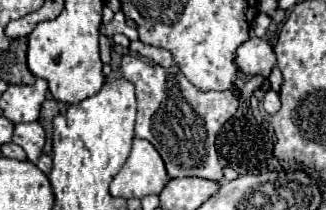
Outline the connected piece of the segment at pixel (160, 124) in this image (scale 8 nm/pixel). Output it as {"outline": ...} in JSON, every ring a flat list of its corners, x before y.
{"outline":[[127,55,121,61,123,77,129,79,135,85,137,93,137,123,135,123,135,137,147,139,163,157,165,169,169,177,201,177,209,179,215,183,223,181,223,165,217,159,217,149,215,149,215,139,219,129,231,119,237,111,239,99,237,95,227,89,227,91,199,91,193,83,187,81,187,77,181,73,177,65,171,67,161,67,161,65,149,65,141,57]]}

